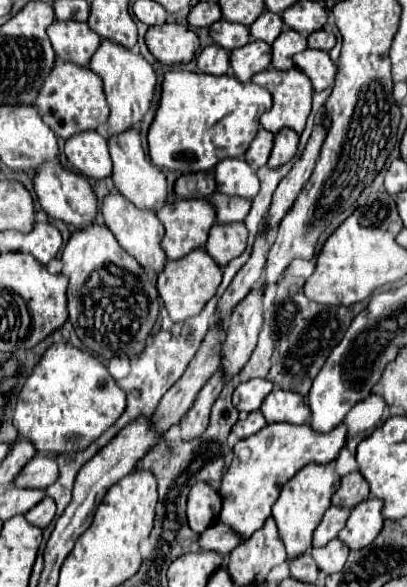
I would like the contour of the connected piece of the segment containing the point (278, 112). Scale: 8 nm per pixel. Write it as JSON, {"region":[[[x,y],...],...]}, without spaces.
{"region":[[[268,68],[268,70],[260,72],[260,74],[256,74],[252,78],[252,82],[258,84],[258,86],[268,88],[270,94],[272,94],[272,98],[274,98],[272,110],[268,110],[266,114],[262,114],[262,118],[260,118],[262,128],[266,128],[272,134],[276,134],[276,132],[280,132],[284,128],[290,128],[296,134],[302,134],[302,130],[306,126],[306,118],[310,114],[310,106],[312,106],[312,92],[314,92],[312,90],[312,82],[308,82],[308,78],[300,70],[296,70],[296,68],[290,68],[288,72]]]}

